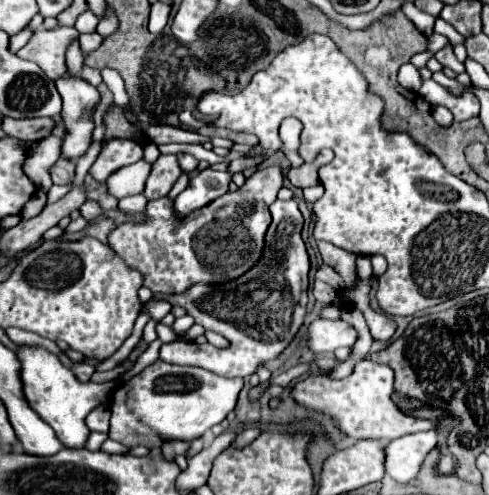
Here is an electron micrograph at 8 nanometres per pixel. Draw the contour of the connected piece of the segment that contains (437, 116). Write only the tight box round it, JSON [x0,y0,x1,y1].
[432,106,452,126]

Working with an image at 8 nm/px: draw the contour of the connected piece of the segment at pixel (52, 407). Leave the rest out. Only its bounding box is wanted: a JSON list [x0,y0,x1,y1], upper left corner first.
[18,346,114,448]

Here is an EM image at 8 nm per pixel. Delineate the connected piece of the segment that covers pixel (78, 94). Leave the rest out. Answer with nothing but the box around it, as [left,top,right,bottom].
[56,76,100,160]

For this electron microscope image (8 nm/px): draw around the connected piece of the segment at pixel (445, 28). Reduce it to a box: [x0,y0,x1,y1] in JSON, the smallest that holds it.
[434,18,464,44]

